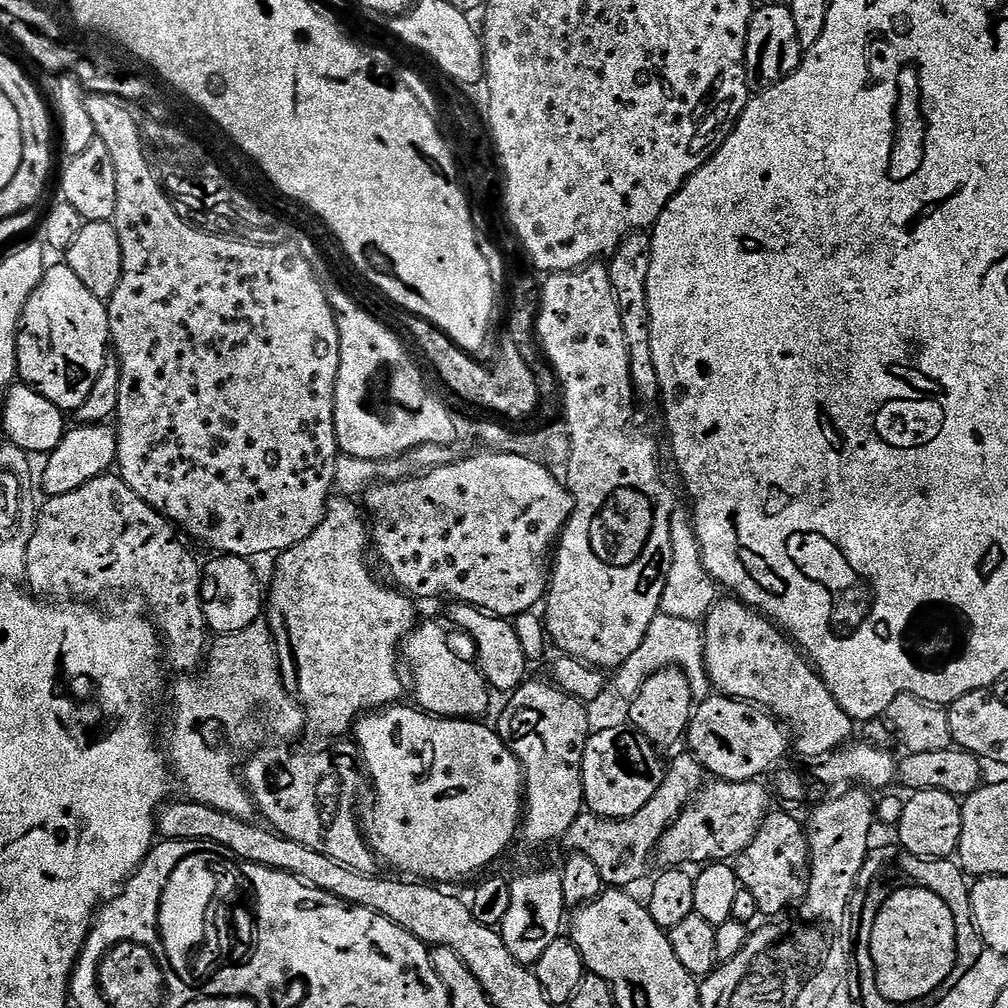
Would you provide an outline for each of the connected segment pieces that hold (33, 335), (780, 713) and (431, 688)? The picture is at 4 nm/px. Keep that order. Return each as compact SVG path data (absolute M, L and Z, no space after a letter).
M66 262L45 267L42 282L30 294L30 302L26 302L26 310L20 319L20 333L18 334L18 376L25 384L29 384L34 391L42 394L54 406L58 406L65 414L75 413L81 408L94 390L94 382L102 374L105 362L110 355L110 337L108 334L108 305L105 301L94 298L86 286L78 279L78 274L70 270Z
M717 599L702 621L704 661L708 667L708 678L712 681L713 689L717 693L749 701L771 712L794 733L794 748L804 755L801 757L823 758L829 752L835 752L836 749L849 743L853 739L854 722L848 717L846 710L838 706L834 694L830 694L826 682L816 671L812 661L763 612L756 611L741 600L727 599Z
M424 624L413 628L402 645L402 656L412 667L416 679L416 700L423 711L441 718L480 718L491 702L493 693L484 673L475 663L467 664L452 649L448 636L440 624Z

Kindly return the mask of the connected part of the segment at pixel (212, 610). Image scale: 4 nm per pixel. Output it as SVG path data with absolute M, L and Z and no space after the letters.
M223 554L211 557L212 560L203 565L201 584L200 584L200 601L203 604L204 620L207 622L209 629L215 635L230 634L248 628L250 624L261 619L264 612L264 589L249 559L243 556L225 556Z

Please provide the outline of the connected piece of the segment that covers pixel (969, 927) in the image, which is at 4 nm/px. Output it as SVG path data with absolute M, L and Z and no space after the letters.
M905 852L901 853L900 856L900 868L908 877L913 879L911 881L921 888L929 889L932 893L938 894L950 907L950 912L954 914L956 964L954 970L948 975L946 982L932 992L931 999L938 1001L946 998L946 994L958 986L966 971L970 970L975 962L978 962L978 958L982 956L984 951L987 951L984 939L973 916L971 885L963 868L953 859L926 859Z

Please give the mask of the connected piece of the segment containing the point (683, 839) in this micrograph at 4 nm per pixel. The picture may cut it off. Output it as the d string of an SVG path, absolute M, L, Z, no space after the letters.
M713 779L705 783L692 798L691 804L684 809L679 818L662 834L659 846L656 847L655 859L661 860L664 866L692 866L695 860L699 862L732 862L739 857L740 853L754 842L760 827L764 825L764 820L770 811L770 792L767 787L763 788L763 783L747 780L746 782L729 782L728 780Z

